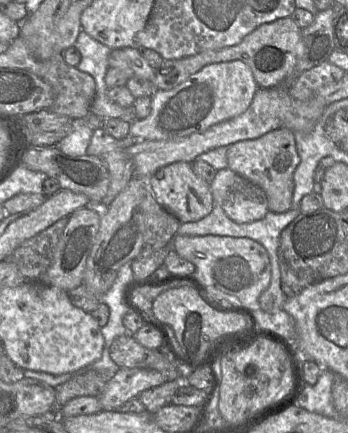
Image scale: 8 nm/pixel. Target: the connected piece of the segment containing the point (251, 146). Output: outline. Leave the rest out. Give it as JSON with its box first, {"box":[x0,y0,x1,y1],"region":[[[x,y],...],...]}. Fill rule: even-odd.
{"box":[228,127,300,213],"region":[[[286,127],[267,132],[248,140],[241,140],[228,146],[228,168],[260,187],[266,194],[268,210],[282,213],[294,207],[294,171],[300,163],[294,133]]]}

